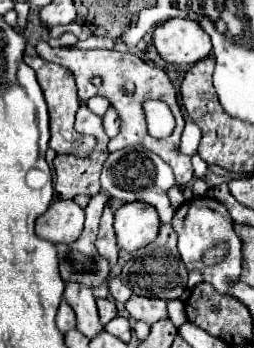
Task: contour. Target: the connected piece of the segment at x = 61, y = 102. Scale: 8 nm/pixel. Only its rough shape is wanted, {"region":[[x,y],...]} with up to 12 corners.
{"region":[[26,55],[50,111],[50,147],[86,155],[94,141],[74,129],[74,75]]}

